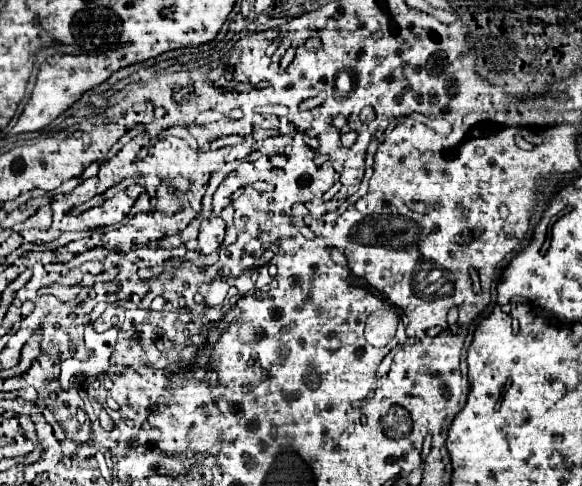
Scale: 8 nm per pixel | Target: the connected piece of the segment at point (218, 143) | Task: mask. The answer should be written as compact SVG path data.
M228 135L228 136L223 136L220 137L216 140L214 140L211 145L210 148L212 150L217 150L219 149L221 146L234 146L237 145L239 143L242 143L244 141L244 137L240 136L240 135Z

